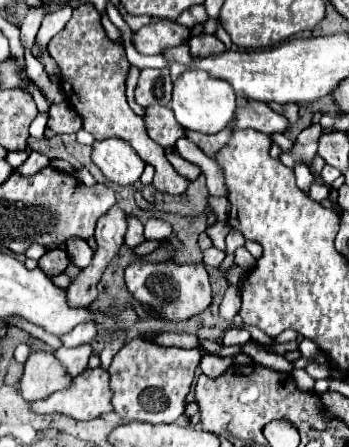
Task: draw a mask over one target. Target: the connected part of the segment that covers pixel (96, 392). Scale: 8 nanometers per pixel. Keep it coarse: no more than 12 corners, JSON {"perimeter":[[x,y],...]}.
{"perimeter":[[86,369],[72,387],[32,403],[78,421],[112,409],[110,375]]}

